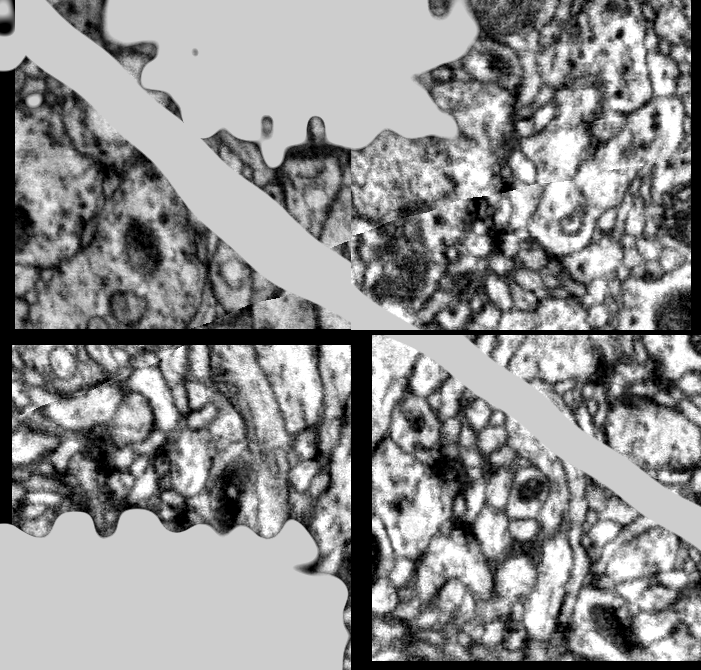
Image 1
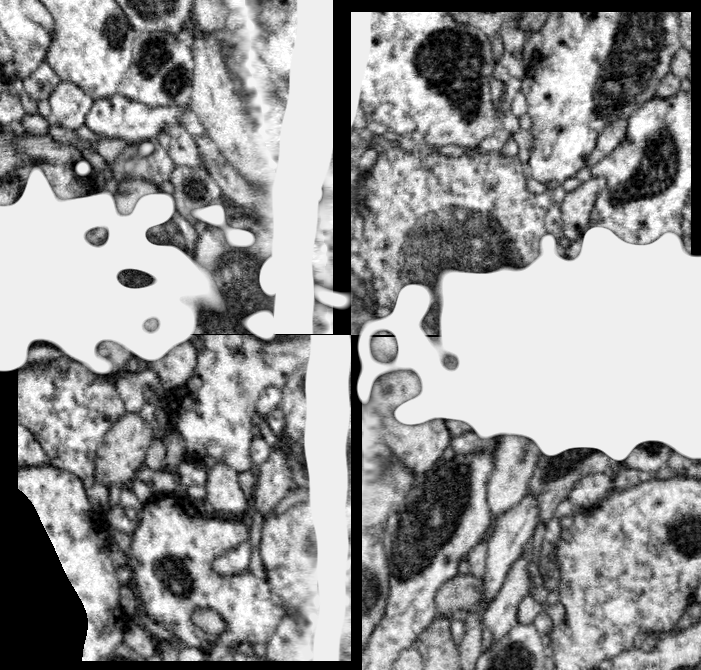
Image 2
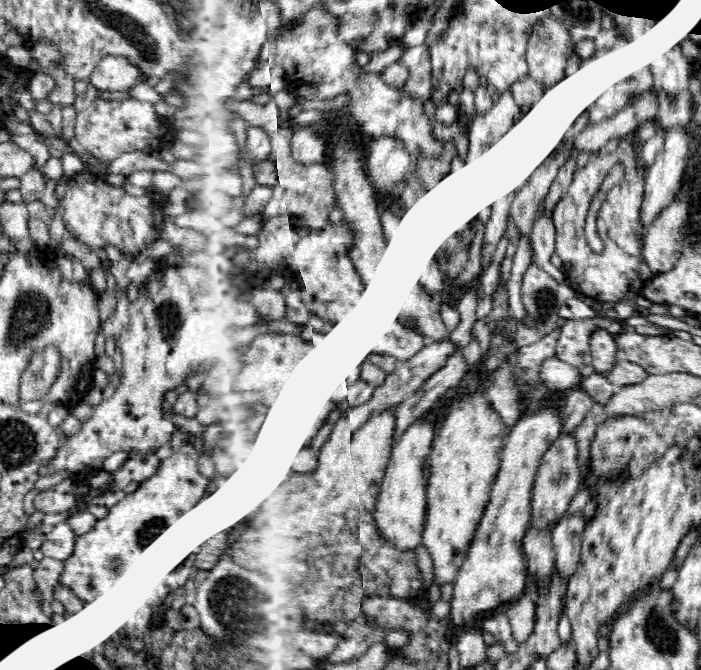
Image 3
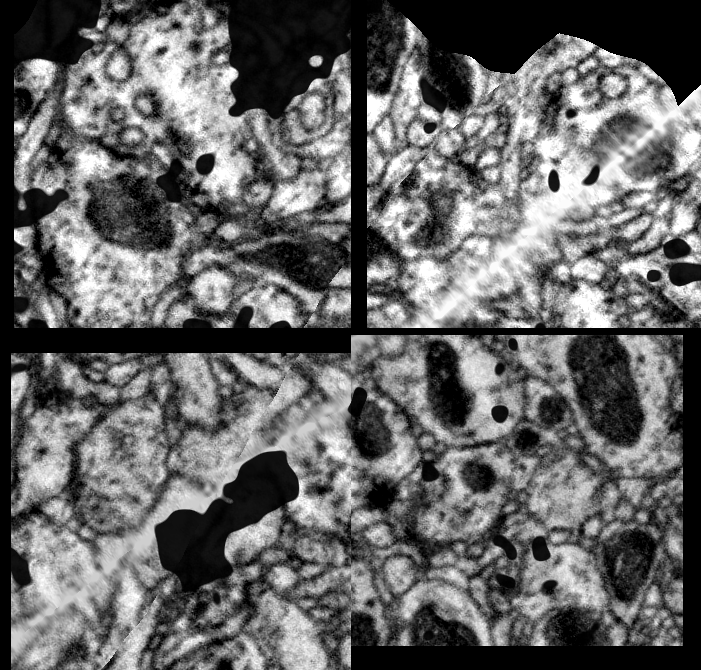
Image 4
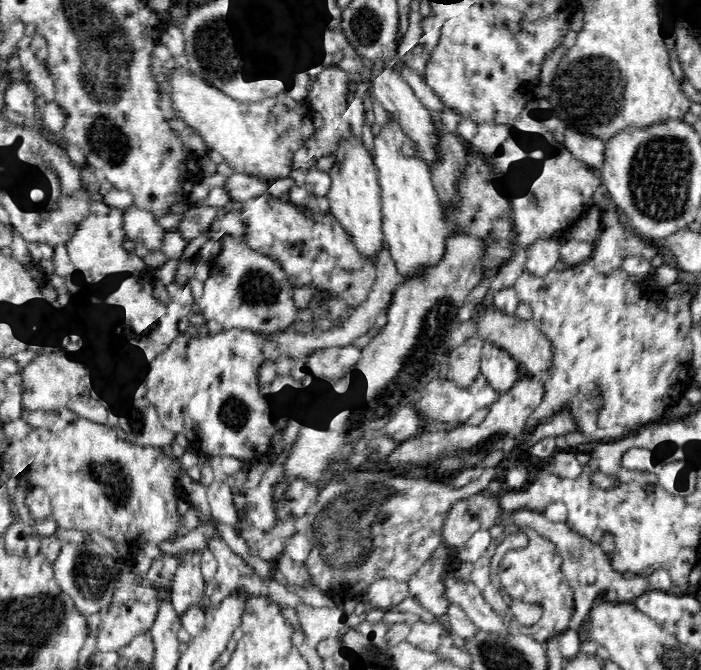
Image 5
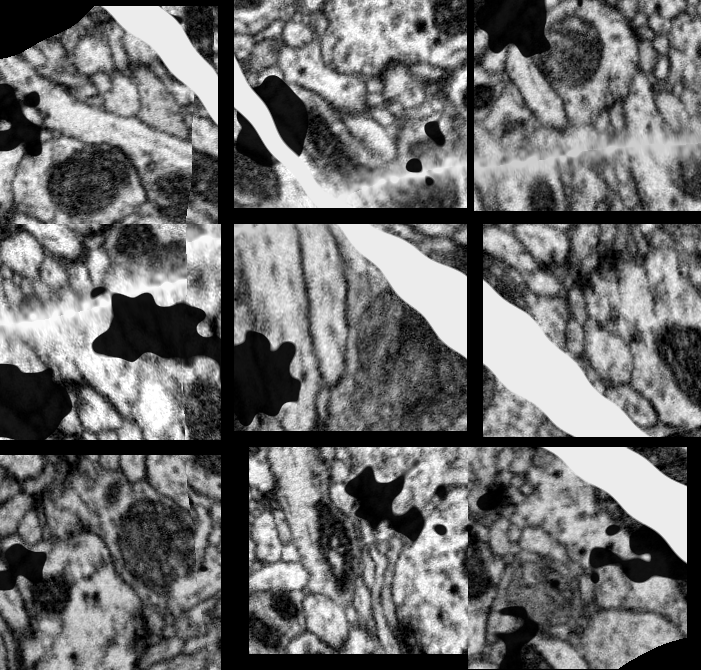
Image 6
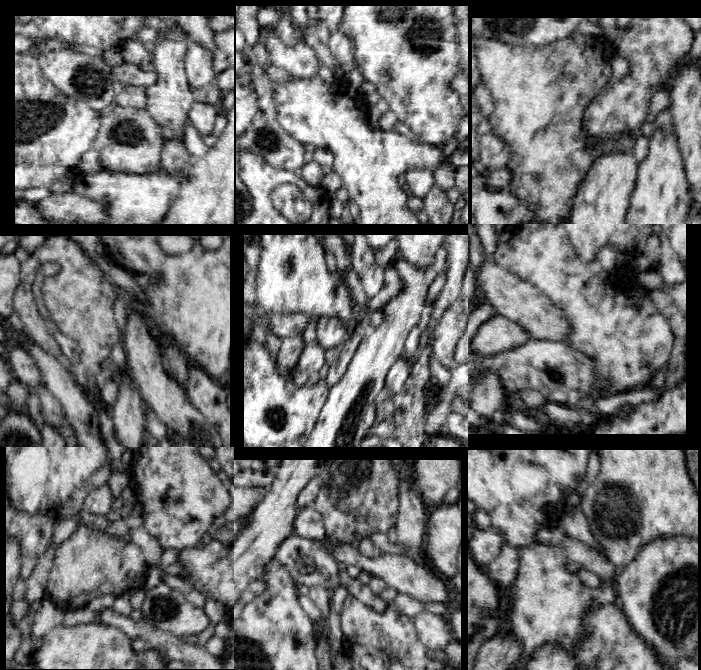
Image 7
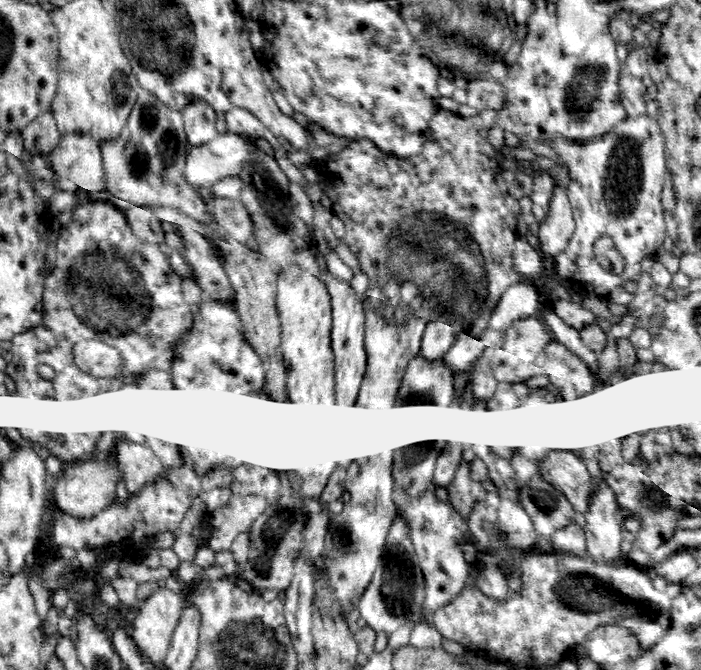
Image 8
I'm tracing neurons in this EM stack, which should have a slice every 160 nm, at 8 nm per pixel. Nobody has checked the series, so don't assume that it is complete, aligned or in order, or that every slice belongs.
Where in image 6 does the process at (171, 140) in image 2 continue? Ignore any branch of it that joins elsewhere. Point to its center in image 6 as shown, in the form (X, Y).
(269, 547)

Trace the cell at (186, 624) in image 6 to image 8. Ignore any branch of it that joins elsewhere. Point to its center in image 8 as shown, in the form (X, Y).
(143, 219)

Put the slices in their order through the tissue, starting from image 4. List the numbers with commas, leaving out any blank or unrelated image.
4, 5, 7, 3, 1, 8, 6, 2

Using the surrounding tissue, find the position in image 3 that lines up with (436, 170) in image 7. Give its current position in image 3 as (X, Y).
(198, 430)

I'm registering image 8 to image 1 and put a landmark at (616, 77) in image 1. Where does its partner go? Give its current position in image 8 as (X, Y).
(589, 100)

